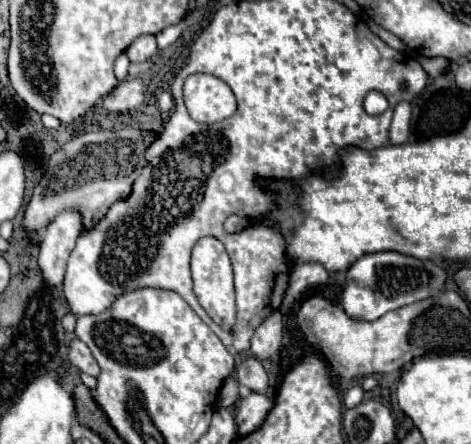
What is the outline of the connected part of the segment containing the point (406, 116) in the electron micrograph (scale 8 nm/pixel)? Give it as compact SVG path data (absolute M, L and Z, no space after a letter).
M399 102L395 106L389 138L391 144L405 144L409 138L409 120L411 120L411 104L409 102Z

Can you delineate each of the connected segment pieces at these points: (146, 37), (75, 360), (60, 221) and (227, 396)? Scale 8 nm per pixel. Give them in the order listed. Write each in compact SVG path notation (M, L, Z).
M143 34L137 40L131 42L131 46L125 50L131 62L147 62L157 54L157 40L153 34Z
M77 338L71 342L69 362L71 362L73 366L77 366L81 372L87 372L87 374L91 374L91 376L99 376L99 364L97 364L97 360L93 358L89 346L83 344L83 342L77 340Z
M63 210L49 222L39 252L39 270L45 282L59 286L63 282L67 258L75 248L75 242L83 230L83 222L77 210Z
M227 378L221 392L219 392L219 406L223 408L231 408L235 406L239 400L239 382L235 378Z

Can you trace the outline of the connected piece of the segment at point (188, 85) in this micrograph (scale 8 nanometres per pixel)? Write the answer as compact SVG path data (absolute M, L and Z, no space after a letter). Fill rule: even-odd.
M193 74L185 82L185 102L189 116L195 122L221 122L229 118L235 108L235 94L221 78L211 74Z

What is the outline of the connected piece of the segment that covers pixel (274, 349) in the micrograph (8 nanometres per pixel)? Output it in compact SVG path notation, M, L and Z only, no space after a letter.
M273 312L255 330L255 334L251 338L251 354L259 360L271 360L281 348L281 338L283 338L281 312Z

